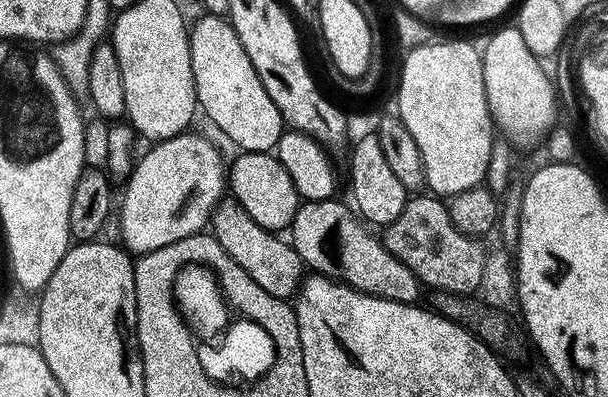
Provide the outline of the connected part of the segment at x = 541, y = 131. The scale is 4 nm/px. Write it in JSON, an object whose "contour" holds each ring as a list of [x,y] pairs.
{"contour":[[[516,26],[501,28],[481,52],[483,86],[487,90],[487,106],[493,115],[496,131],[518,149],[540,145],[553,131],[557,120],[559,97],[550,73],[545,73],[542,61],[523,42]]]}

